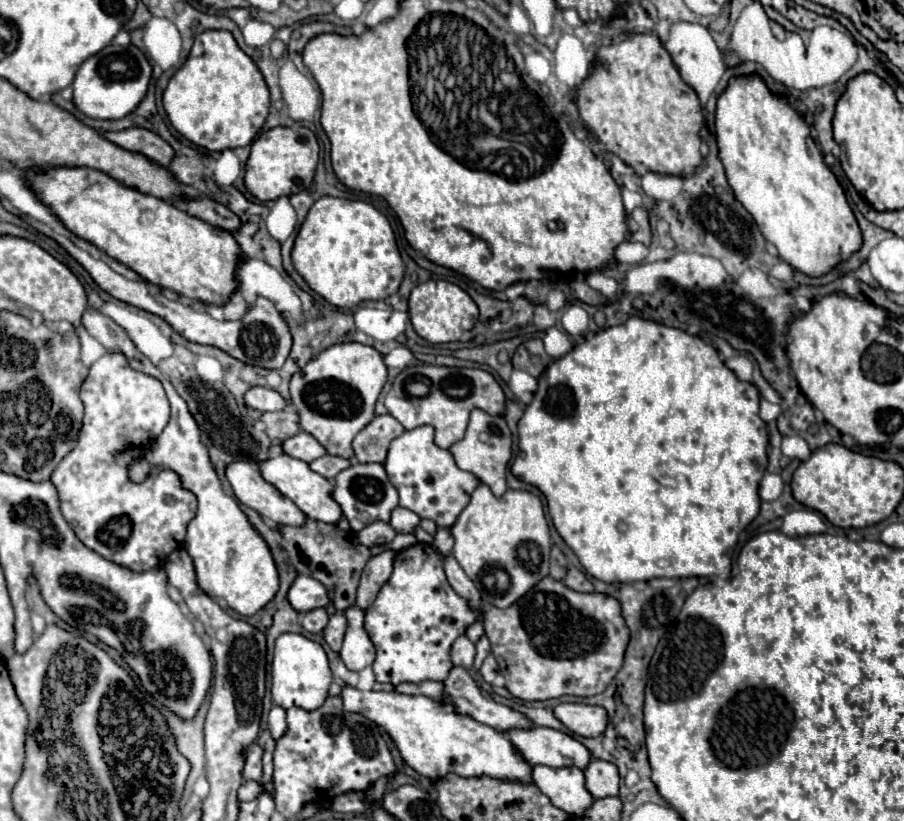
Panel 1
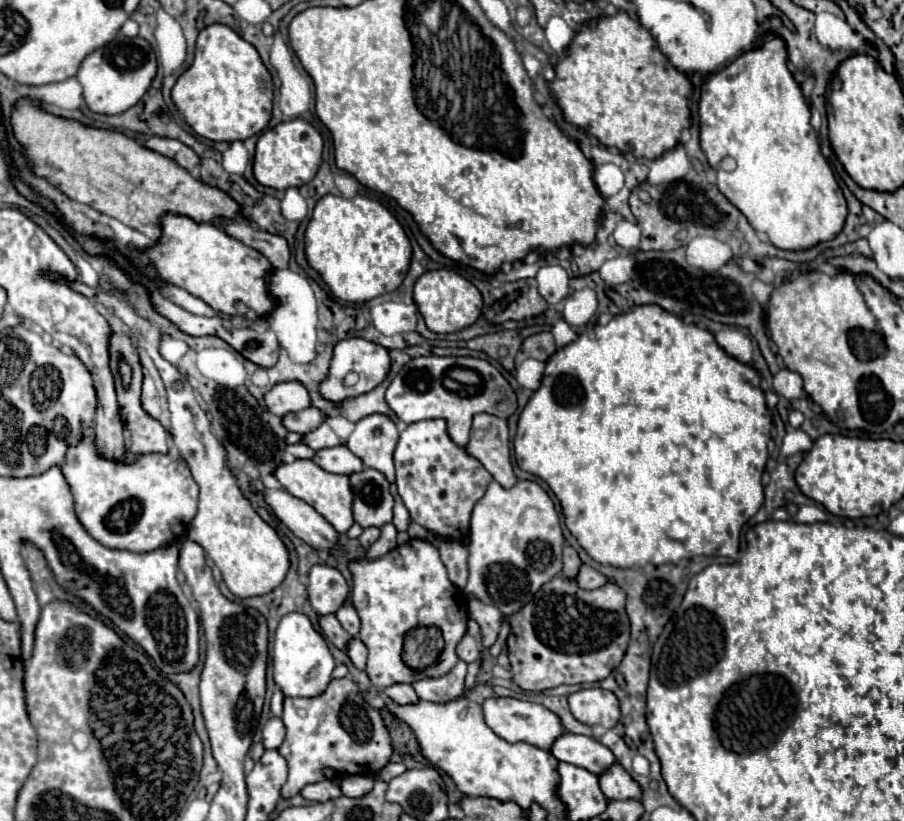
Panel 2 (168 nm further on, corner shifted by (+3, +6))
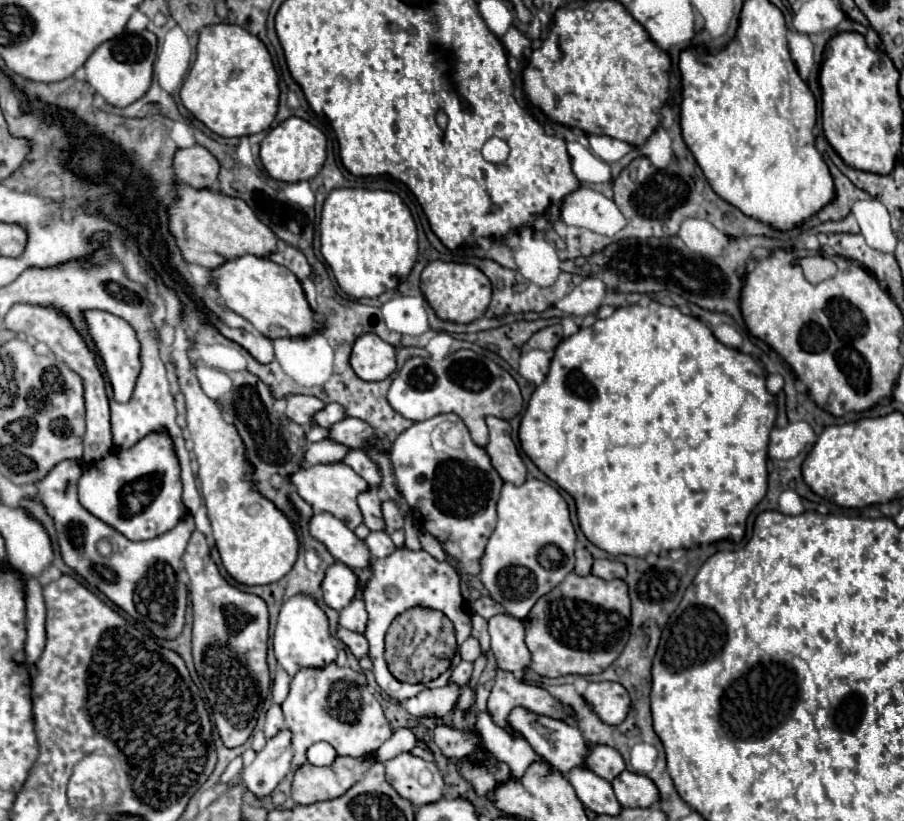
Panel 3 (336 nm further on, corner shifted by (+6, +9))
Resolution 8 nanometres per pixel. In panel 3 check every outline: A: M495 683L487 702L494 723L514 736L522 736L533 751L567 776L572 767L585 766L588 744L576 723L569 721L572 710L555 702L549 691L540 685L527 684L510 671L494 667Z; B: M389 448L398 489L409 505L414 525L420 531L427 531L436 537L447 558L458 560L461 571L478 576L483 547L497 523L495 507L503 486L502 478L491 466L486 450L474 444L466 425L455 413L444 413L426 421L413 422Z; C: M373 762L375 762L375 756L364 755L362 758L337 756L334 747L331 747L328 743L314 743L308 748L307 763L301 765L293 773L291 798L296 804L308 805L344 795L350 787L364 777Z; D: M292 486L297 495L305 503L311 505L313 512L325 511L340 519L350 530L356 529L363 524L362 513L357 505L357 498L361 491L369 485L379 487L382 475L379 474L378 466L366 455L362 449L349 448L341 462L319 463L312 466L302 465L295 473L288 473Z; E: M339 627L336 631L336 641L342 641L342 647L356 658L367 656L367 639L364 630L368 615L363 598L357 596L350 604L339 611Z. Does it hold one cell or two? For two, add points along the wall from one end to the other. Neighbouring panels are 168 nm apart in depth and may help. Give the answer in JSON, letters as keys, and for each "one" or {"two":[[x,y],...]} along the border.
{"A":{"two":[[566,719],[537,714],[523,706],[516,706],[506,716],[506,722],[517,735]]},"B":"one","C":{"two":[[336,755],[328,766],[316,766],[307,762]]},"D":{"two":[[340,462],[347,464],[369,484]]},"E":{"two":[[339,626],[341,625],[363,633]]}}

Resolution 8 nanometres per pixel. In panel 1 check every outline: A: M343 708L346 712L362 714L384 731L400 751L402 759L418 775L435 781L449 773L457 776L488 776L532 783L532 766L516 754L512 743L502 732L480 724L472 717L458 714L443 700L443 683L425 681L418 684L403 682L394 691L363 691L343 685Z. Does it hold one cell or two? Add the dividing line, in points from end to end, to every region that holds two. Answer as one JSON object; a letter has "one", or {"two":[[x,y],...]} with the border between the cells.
{"A":{"two":[[394,691],[408,695],[425,695],[440,701]]}}

